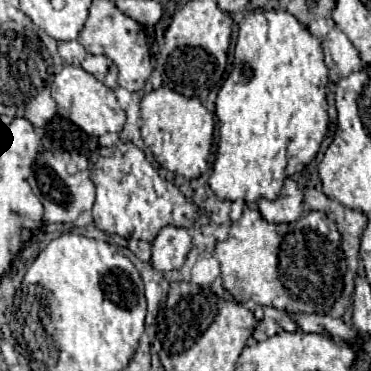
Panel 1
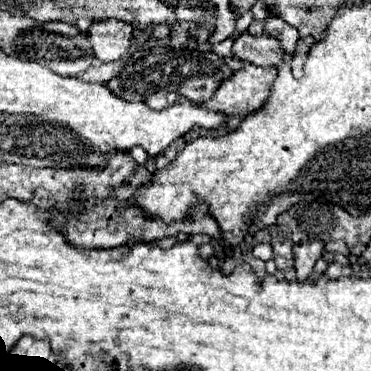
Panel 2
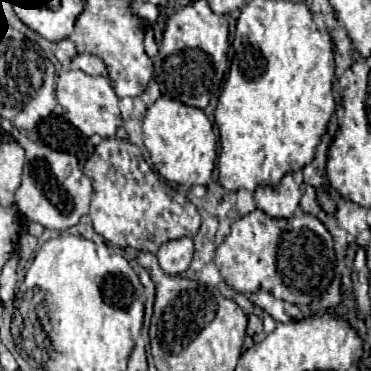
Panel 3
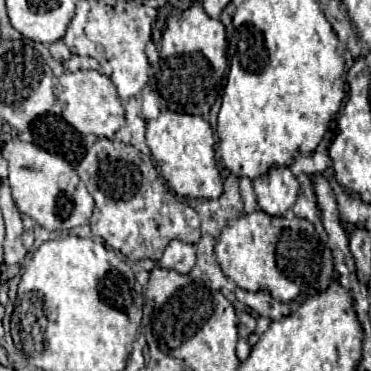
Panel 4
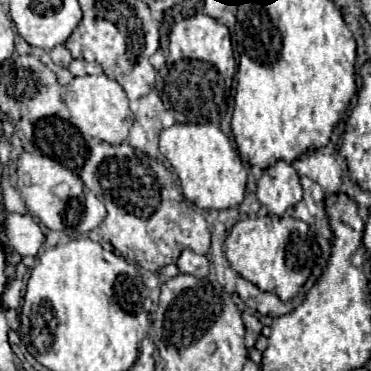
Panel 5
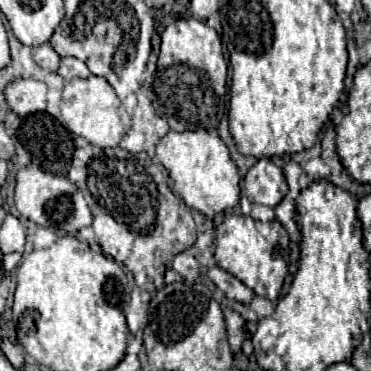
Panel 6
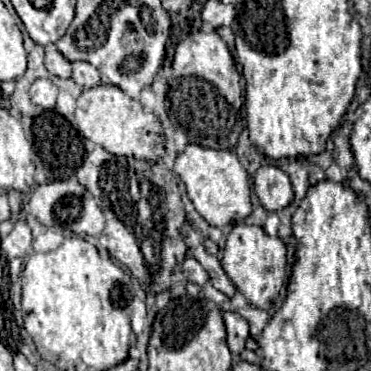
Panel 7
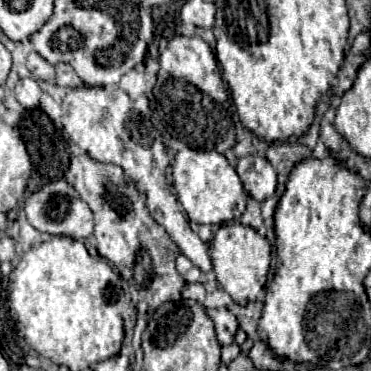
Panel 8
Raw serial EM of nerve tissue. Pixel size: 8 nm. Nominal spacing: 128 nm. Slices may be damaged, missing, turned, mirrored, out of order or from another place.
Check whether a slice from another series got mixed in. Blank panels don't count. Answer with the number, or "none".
2

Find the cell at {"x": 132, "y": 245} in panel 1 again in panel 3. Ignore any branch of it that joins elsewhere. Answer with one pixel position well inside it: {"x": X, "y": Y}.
{"x": 196, "y": 334}

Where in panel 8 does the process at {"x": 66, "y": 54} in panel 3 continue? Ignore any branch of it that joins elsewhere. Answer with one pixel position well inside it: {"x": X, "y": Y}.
{"x": 42, "y": 70}

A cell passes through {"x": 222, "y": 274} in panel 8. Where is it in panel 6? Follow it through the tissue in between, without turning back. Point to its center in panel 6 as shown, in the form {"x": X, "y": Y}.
{"x": 258, "y": 254}

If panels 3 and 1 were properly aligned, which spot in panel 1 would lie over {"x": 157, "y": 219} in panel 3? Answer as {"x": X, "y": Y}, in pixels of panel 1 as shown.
{"x": 157, "y": 219}

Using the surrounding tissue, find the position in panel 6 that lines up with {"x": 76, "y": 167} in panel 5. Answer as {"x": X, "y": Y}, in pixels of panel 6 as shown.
{"x": 66, "y": 164}

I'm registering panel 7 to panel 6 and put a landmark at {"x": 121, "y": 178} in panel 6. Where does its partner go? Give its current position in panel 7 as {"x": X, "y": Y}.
{"x": 132, "y": 181}

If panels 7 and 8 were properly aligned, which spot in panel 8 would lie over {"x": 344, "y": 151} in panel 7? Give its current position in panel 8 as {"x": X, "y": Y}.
{"x": 332, "y": 141}

